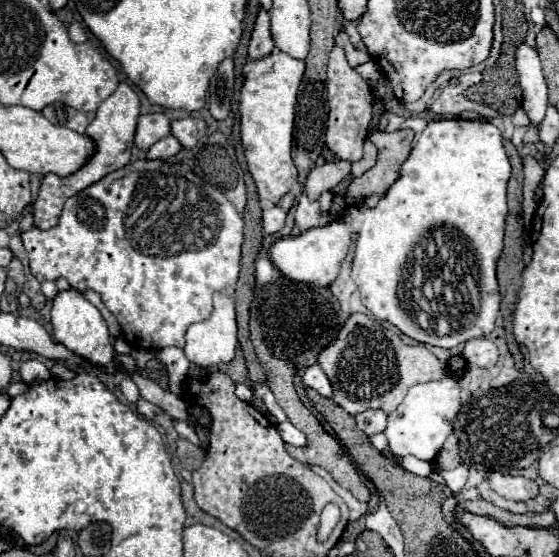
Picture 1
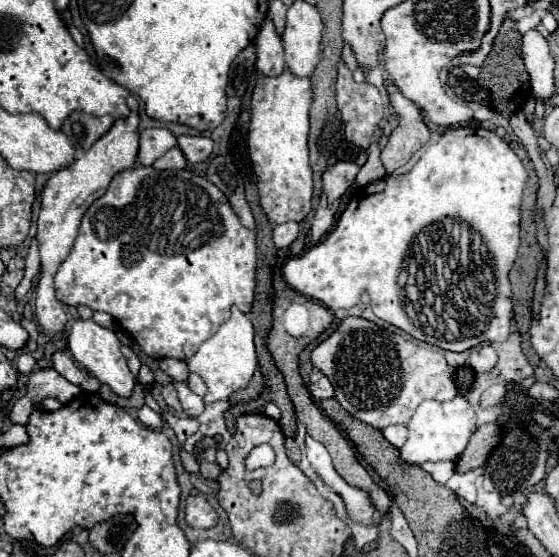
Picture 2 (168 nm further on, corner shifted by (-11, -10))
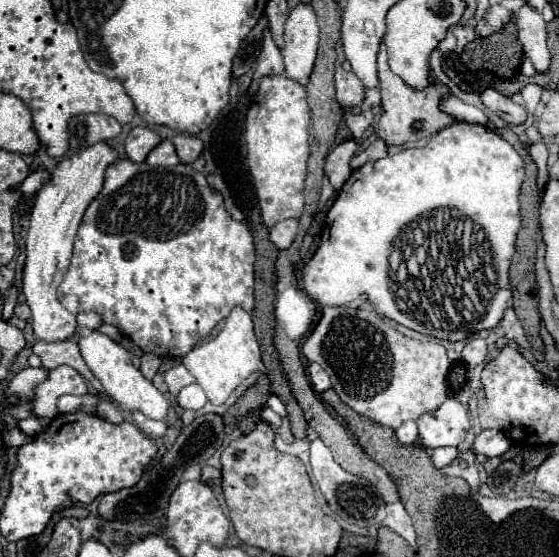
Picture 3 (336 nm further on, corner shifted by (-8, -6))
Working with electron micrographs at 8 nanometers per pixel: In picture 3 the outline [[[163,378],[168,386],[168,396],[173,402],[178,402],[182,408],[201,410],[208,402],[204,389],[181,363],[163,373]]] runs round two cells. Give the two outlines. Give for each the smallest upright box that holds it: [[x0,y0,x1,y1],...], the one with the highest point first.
[[163,363,197,399],[173,383,208,410]]

